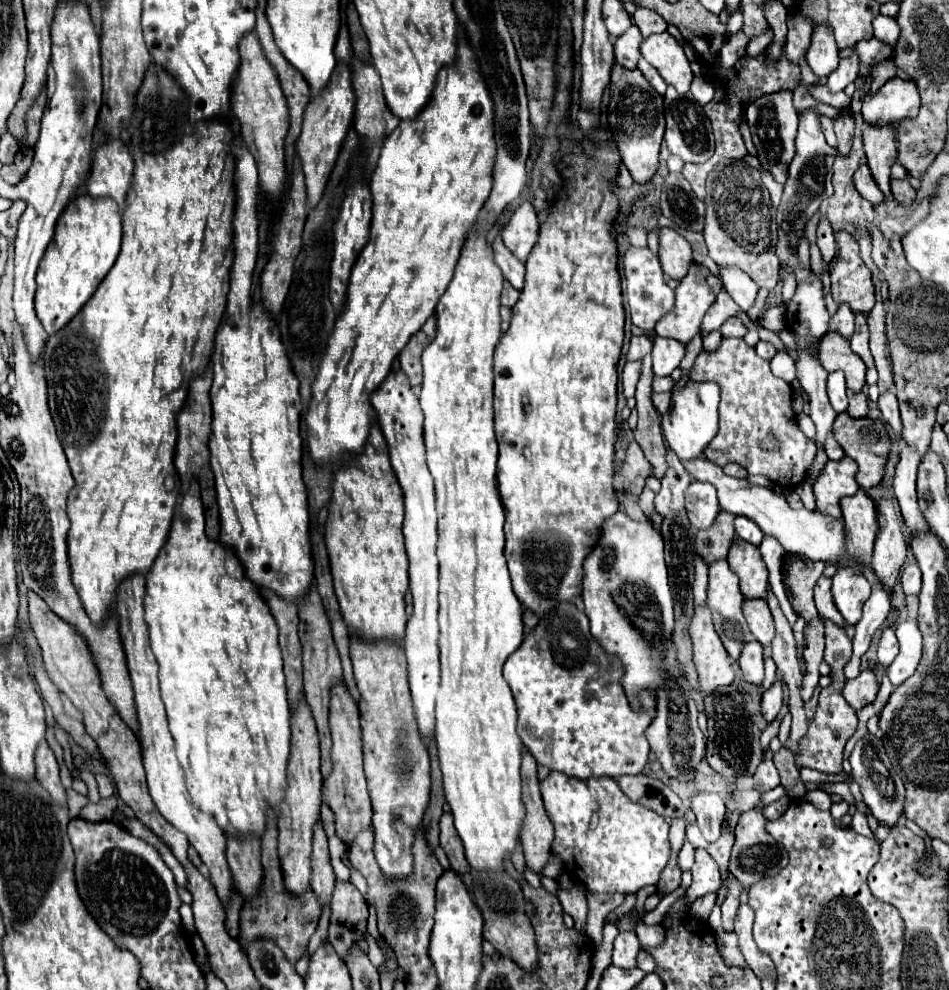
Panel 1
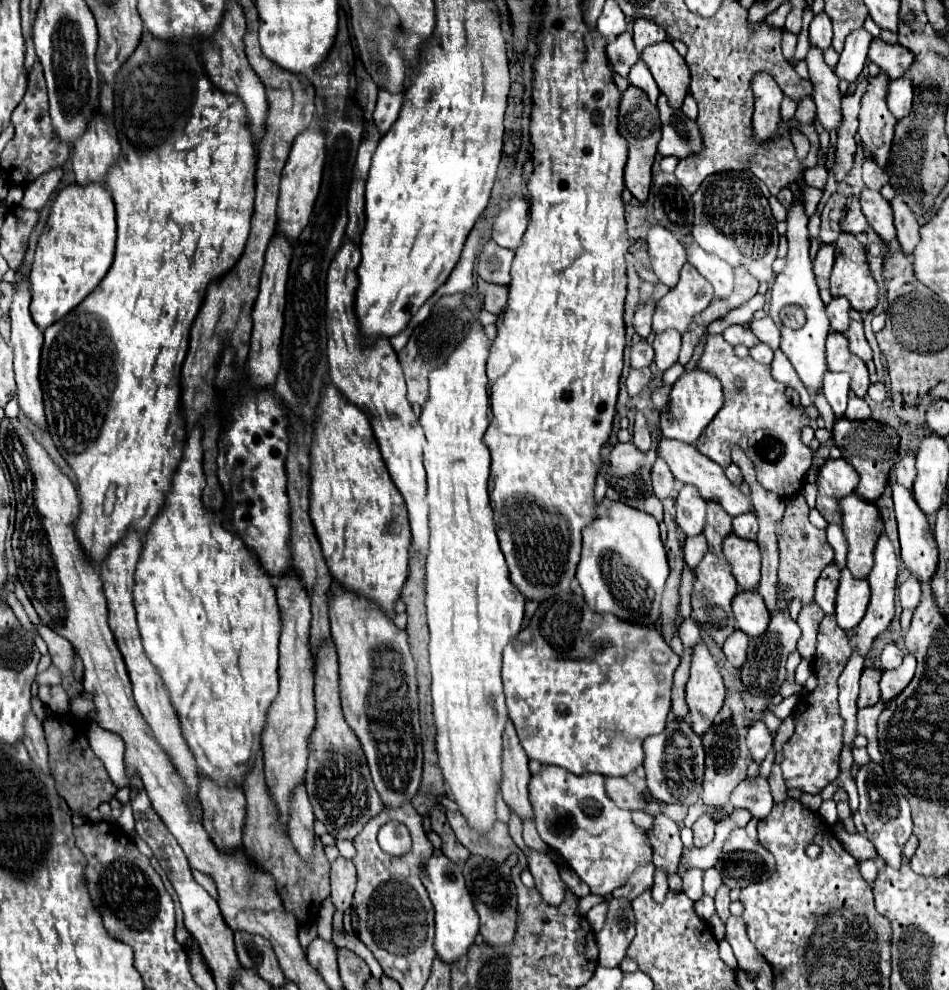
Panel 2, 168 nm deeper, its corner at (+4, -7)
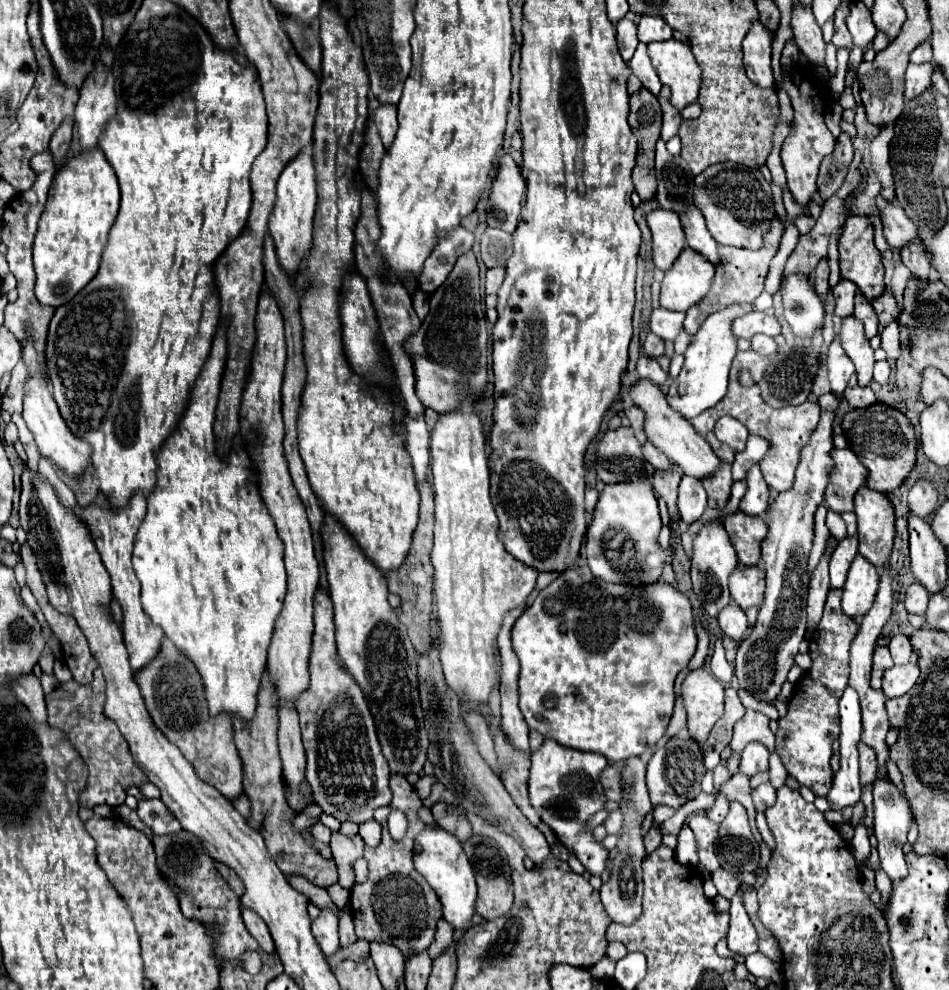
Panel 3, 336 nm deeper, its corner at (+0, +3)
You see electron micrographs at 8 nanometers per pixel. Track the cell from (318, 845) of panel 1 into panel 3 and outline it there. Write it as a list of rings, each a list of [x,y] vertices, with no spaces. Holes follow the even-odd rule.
[[[278,708],[278,718],[280,718],[280,726],[278,726],[280,758],[284,768],[284,780],[290,784],[288,804],[292,808],[298,808],[302,804],[312,802],[310,796],[298,792],[298,784],[304,780],[304,770],[306,770],[306,756],[300,738],[298,712],[296,708]]]

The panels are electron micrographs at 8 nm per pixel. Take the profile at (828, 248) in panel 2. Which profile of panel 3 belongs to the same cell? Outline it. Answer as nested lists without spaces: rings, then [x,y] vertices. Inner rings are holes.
[[[822,260],[818,266],[816,266],[816,272],[814,272],[814,288],[818,292],[818,296],[826,298],[828,294],[828,276],[830,276],[830,268],[828,268],[828,262]]]

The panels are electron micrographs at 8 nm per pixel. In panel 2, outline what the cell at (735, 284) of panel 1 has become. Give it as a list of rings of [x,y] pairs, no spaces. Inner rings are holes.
[[[698,244],[686,246],[688,262],[714,286],[716,298],[728,298],[734,290],[734,270],[728,262],[706,254]]]

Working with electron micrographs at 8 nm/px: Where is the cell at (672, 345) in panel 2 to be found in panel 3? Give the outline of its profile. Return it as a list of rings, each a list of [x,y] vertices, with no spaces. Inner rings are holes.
[[[654,308],[650,318],[650,330],[658,334],[662,340],[674,340],[682,330],[684,312],[672,312],[666,308]]]

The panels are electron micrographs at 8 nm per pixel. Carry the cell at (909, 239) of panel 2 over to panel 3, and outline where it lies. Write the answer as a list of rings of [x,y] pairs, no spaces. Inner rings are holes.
[[[918,244],[906,246],[906,248],[902,250],[902,262],[904,262],[904,266],[912,272],[912,276],[922,282],[922,288],[926,288],[928,282],[930,282],[930,262],[928,262],[928,258],[924,256],[922,248],[920,248]]]

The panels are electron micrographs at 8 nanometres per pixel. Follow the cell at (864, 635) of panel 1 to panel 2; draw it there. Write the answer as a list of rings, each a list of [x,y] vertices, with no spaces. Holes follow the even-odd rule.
[[[854,650],[848,664],[844,666],[840,678],[838,678],[838,686],[840,686],[840,714],[846,720],[844,724],[844,744],[852,744],[852,740],[856,738],[856,698],[858,698],[858,680],[864,668],[864,656]]]

